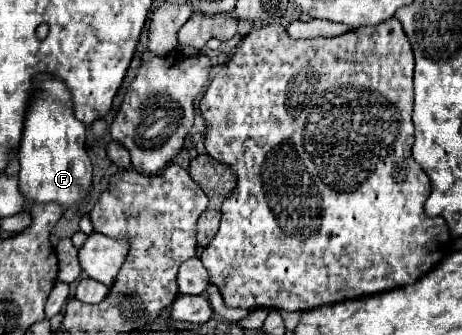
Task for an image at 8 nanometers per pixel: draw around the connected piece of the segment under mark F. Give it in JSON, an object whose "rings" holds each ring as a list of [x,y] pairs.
{"rings":[[[43,74],[43,78],[39,78],[39,92],[27,108],[27,122],[23,122],[23,138],[17,154],[21,164],[21,194],[31,204],[57,202],[69,208],[79,204],[91,186],[91,162],[85,152],[87,130],[85,124],[71,114],[71,90],[67,90],[59,78]]]}

